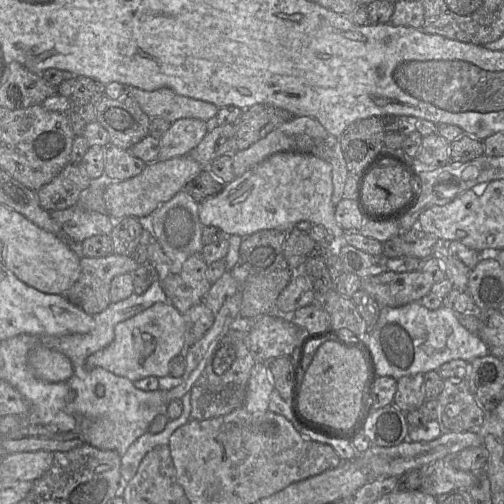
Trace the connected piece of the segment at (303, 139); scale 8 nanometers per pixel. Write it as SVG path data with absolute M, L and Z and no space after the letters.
M293 117L290 121L278 126L247 149L233 153L233 172L236 177L240 177L249 169L279 152L312 154L329 163L332 167L332 204L335 207L341 201L349 171L343 157L339 139L330 134L317 120L310 117Z

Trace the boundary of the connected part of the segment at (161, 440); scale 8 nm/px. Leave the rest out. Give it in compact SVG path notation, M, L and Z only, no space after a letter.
M190 392L182 398L183 410L178 419L169 420L163 431L158 434L145 432L137 438L121 456L121 477L123 484L129 482L136 474L145 455L157 446L168 445L172 433L190 420Z

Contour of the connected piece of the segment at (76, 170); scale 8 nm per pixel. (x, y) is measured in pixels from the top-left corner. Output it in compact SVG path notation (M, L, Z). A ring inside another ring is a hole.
M68 163L51 182L36 192L39 204L48 212L72 207L78 203L90 181L78 164Z

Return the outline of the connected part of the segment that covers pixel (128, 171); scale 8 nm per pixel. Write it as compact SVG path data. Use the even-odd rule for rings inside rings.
M114 145L105 148L104 174L113 181L133 178L145 169L146 163L134 157L129 150L122 150Z

